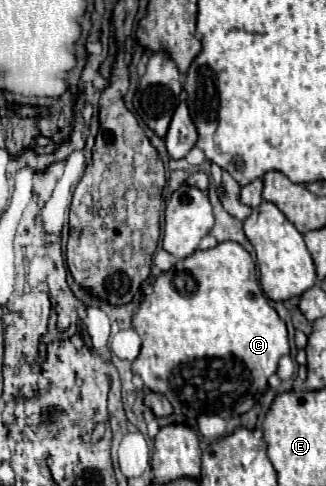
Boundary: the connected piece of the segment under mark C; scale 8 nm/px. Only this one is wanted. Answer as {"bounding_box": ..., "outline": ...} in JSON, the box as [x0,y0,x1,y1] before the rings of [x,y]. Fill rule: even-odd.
{"bounding_box":[132,243,290,419],"outline":[[[218,243],[214,249],[196,251],[178,261],[168,273],[162,273],[152,287],[152,295],[146,295],[132,319],[142,339],[142,351],[132,363],[132,373],[144,381],[146,389],[166,395],[174,413],[186,419],[198,419],[200,415],[230,419],[250,411],[256,399],[266,391],[280,357],[290,353],[286,325],[264,297],[250,253],[238,243]]]}

